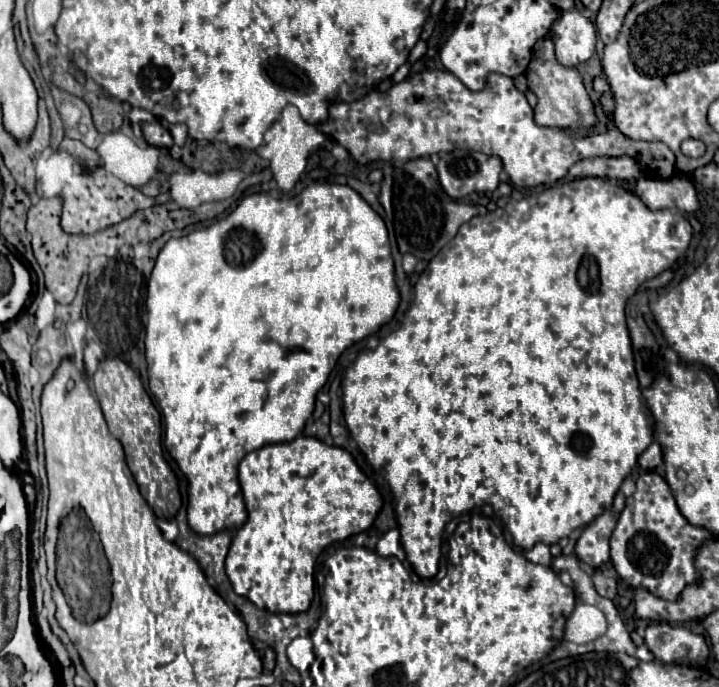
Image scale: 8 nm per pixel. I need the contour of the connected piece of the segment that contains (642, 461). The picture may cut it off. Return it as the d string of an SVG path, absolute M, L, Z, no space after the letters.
M653 441L653 443L639 455L639 465L641 465L645 471L653 471L653 469L657 469L659 465L663 465L661 447L659 447L657 441Z

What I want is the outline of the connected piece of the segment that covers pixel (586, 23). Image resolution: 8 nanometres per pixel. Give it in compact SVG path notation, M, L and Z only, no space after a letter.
M576 8L561 11L561 19L553 23L549 37L555 43L555 55L563 65L575 67L595 53L595 25Z

